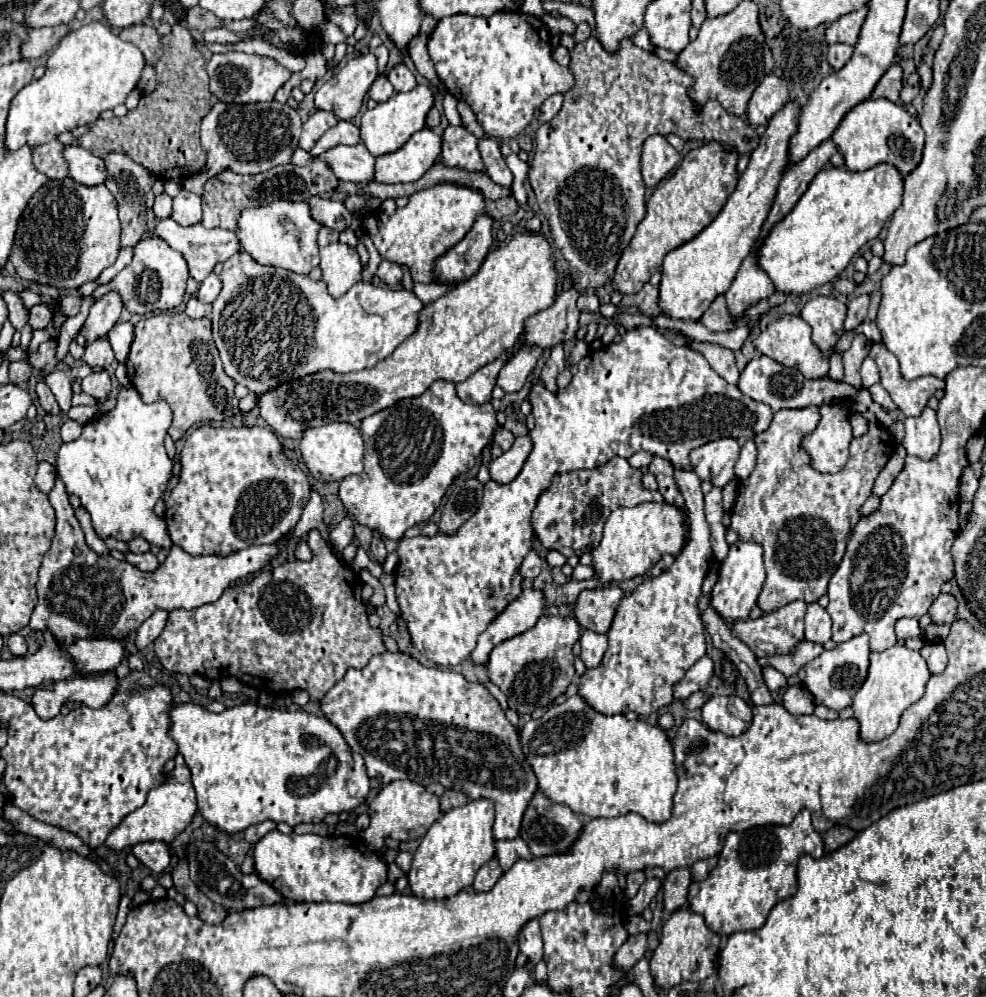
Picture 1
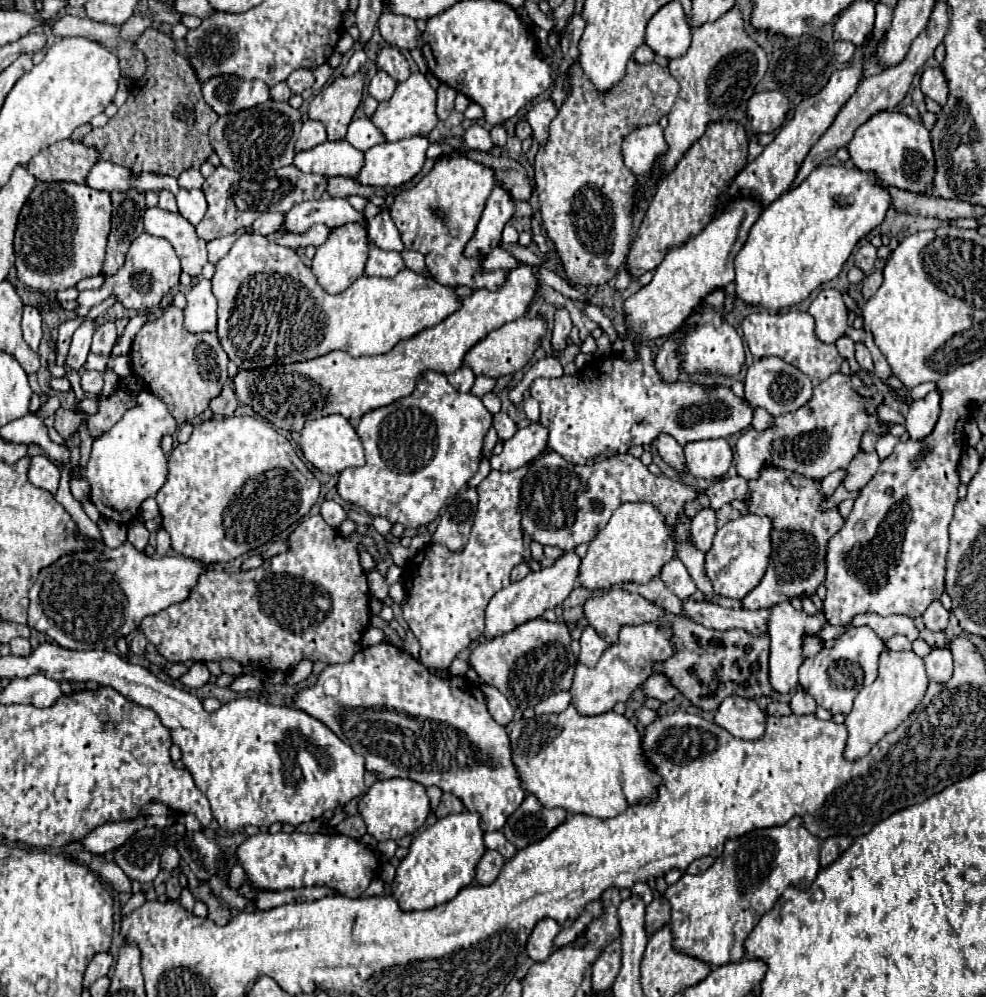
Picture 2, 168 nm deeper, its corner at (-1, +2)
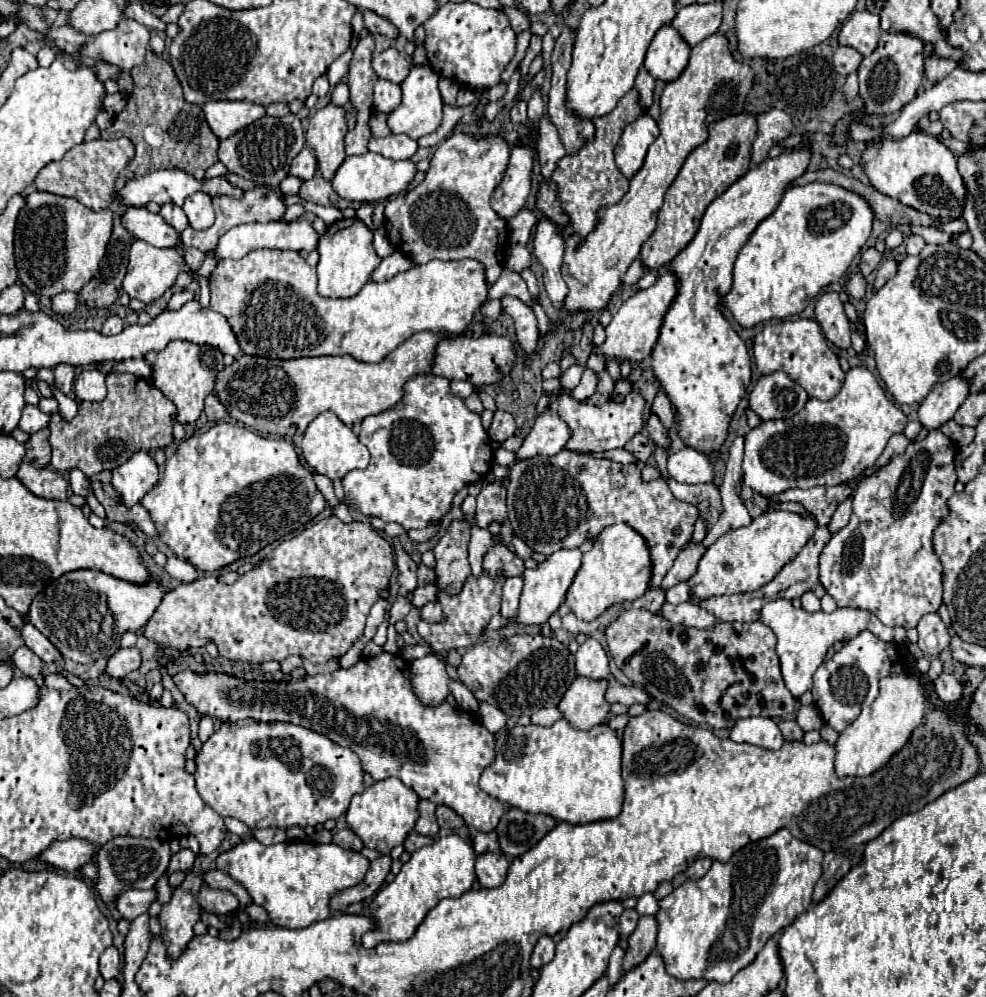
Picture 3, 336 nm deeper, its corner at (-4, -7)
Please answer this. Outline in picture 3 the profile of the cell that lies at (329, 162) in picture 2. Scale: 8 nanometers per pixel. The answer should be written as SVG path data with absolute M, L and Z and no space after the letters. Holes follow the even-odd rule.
M286 176L286 178L280 182L280 190L282 190L286 196L290 196L290 194L298 194L302 182L304 182L304 180L300 180L298 176Z

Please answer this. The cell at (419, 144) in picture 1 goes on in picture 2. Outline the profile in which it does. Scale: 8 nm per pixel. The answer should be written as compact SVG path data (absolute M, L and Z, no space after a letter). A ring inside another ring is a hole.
M409 137L371 147L365 151L365 165L355 181L371 187L399 187L421 171L427 147L427 137Z

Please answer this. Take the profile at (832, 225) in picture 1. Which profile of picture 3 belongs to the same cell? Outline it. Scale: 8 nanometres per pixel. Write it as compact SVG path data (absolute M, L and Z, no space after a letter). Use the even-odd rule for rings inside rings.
M824 182L790 186L784 192L776 212L762 220L748 242L742 246L734 262L734 284L730 294L724 296L724 306L732 312L736 322L746 328L772 318L788 318L800 314L808 306L810 298L814 298L822 288L840 280L840 276L852 264L854 256L866 244L872 232L872 222L874 212L870 204L856 192Z

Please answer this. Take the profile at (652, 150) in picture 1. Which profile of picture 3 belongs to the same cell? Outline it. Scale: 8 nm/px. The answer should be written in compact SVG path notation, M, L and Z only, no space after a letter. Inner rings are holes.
M648 114L640 116L632 124L628 124L628 128L624 128L614 156L616 156L616 166L626 178L632 178L642 168L648 146L658 136L660 136L658 124Z

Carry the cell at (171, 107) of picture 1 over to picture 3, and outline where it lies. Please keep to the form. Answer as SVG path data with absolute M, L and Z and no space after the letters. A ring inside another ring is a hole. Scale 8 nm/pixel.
M148 50L144 64L132 68L132 78L134 78L134 92L130 94L124 112L120 112L114 118L112 126L102 132L106 140L126 136L136 146L134 158L116 178L116 188L122 188L124 180L130 180L132 176L144 176L152 170L164 170L164 168L184 170L196 180L204 178L206 168L218 162L216 156L218 138L210 130L202 108L196 104L188 104L184 100L182 86L174 74L174 68L162 56L156 56L152 50Z

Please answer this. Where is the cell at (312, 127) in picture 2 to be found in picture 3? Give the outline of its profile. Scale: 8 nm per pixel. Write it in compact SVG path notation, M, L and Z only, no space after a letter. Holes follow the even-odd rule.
M306 144L306 146L302 148L302 152L292 160L290 174L300 176L302 180L310 180L316 172L318 172L318 158L316 158L314 150Z

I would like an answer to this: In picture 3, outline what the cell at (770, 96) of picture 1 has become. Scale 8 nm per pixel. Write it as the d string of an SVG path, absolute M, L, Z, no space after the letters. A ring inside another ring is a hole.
M778 108L758 114L756 120L758 120L758 134L756 134L754 148L752 148L752 162L754 164L762 162L766 158L768 150L776 142L790 136L790 130L792 130L790 114L786 114L784 110L778 110Z

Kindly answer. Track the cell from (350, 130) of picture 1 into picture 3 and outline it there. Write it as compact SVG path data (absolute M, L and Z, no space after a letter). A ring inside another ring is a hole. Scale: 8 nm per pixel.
M388 134L384 138L370 136L368 150L376 152L376 154L382 154L386 158L392 158L392 160L406 160L406 158L414 156L414 152L418 150L418 144L416 144L416 140L412 140L404 134L398 134L398 136Z

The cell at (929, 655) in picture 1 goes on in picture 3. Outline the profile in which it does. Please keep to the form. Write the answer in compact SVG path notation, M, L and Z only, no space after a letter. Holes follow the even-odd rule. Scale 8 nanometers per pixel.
M942 672L934 682L934 692L938 694L938 698L946 704L956 704L962 698L962 682L956 680L952 674Z

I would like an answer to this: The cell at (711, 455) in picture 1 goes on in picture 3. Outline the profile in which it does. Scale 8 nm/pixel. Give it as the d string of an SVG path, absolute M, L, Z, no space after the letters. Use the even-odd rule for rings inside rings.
M682 448L668 458L668 474L682 484L702 484L714 480L710 456L696 448Z

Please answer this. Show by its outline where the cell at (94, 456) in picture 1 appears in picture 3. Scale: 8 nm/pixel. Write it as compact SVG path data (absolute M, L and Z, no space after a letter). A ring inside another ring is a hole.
M138 450L112 470L110 486L120 494L124 506L134 506L142 502L142 498L156 486L158 482L158 466L150 452Z

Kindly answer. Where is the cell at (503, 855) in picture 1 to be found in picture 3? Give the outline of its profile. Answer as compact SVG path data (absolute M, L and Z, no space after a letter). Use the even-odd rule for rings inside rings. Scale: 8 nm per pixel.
M478 832L478 834L474 836L472 844L474 844L474 850L476 850L478 854L484 854L484 852L496 852L496 854L498 854L498 852L500 852L500 844L498 844L496 832L488 832L488 834Z

